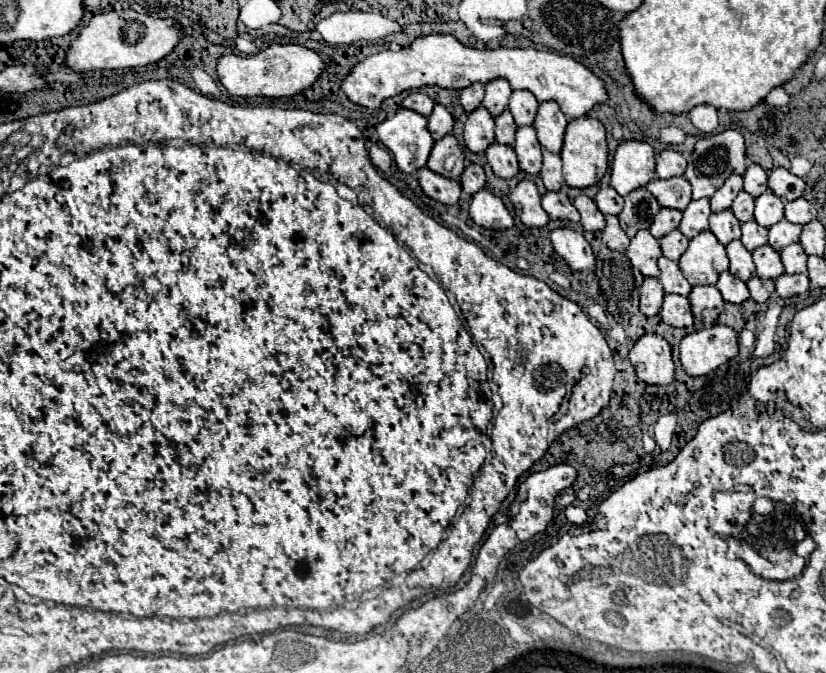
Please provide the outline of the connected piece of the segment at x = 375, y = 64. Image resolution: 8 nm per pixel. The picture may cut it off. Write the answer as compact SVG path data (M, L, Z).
M427 35L415 39L409 47L387 49L365 57L341 83L341 91L355 105L377 109L385 99L395 97L407 89L423 85L437 85L445 89L465 89L473 83L489 83L493 79L507 79L511 89L525 89L535 95L539 103L555 101L561 111L571 117L585 115L597 103L607 101L605 85L587 67L569 55L557 55L539 49L473 49L459 43L453 35Z

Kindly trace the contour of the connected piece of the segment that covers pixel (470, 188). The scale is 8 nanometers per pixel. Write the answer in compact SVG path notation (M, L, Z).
M467 165L463 175L461 175L461 189L469 195L475 195L477 191L485 189L485 173L483 173L483 167L479 165Z

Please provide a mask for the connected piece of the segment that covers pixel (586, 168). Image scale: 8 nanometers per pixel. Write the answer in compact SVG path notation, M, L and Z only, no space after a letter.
M589 117L569 121L565 131L565 143L561 149L561 159L563 159L563 179L567 187L587 189L597 185L607 173L607 141L603 123Z

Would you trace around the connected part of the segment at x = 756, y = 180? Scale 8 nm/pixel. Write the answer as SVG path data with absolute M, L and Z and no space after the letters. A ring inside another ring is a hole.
M755 163L751 167L747 167L747 173L743 175L743 181L745 181L743 189L753 197L759 197L767 191L767 171L761 169Z

